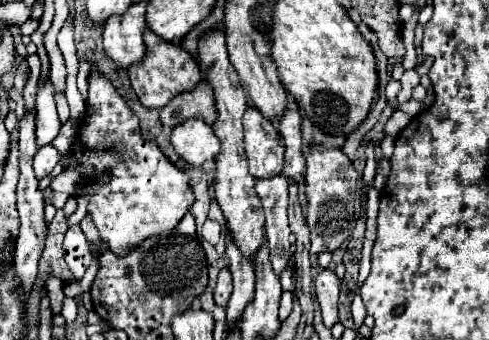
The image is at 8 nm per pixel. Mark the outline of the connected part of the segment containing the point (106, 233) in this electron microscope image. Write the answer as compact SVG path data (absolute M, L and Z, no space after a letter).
M93 68L89 78L87 102L91 112L87 112L79 124L79 134L73 144L73 162L53 178L51 190L77 196L89 178L97 178L109 170L111 184L101 190L91 190L89 214L101 238L109 244L109 250L115 256L127 256L143 240L171 232L185 212L189 212L195 198L187 174L171 164L155 142L141 138L137 116L127 108L111 82L99 76L97 68Z

